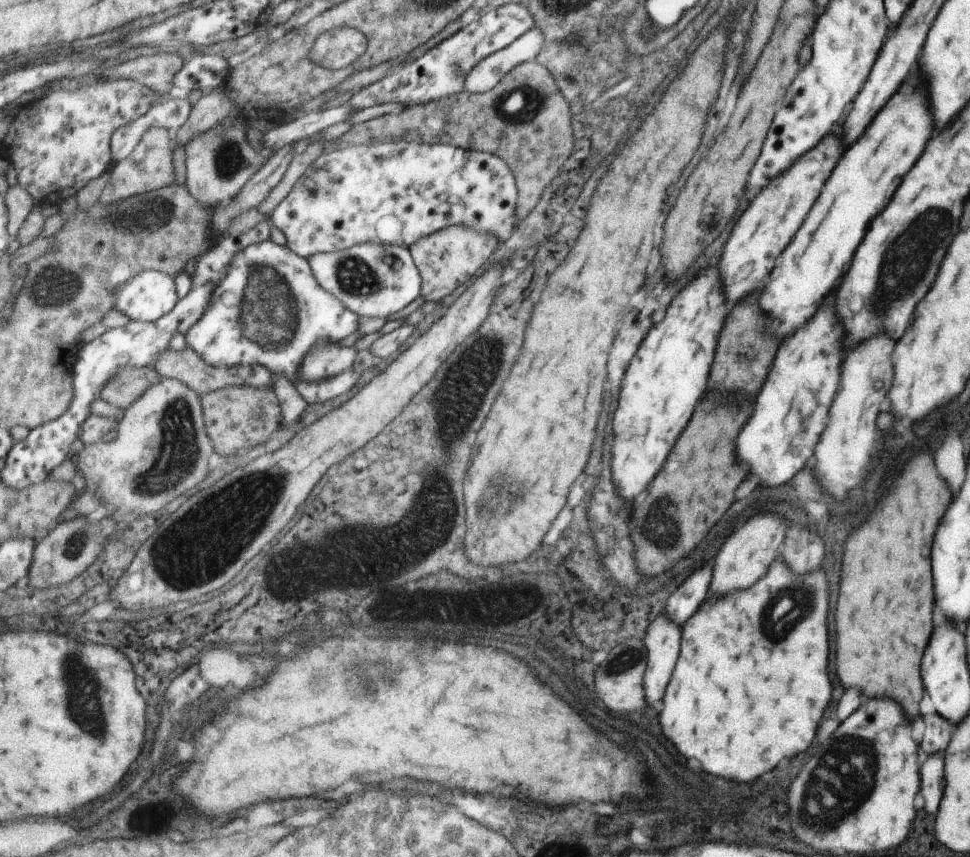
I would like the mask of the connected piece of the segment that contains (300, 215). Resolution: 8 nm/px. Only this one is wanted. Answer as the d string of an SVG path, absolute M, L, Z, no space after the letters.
M417 140L351 146L326 152L310 166L290 196L274 211L271 222L285 234L288 246L307 259L362 242L398 245L408 249L421 238L454 225L496 235L500 242L504 242L512 237L516 229L516 183L509 165L504 164L498 155L486 151Z

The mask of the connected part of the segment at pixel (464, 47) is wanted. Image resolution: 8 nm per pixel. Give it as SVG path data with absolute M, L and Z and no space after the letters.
M508 3L501 9L487 10L486 14L476 18L452 38L445 39L440 45L428 50L417 61L402 65L394 74L386 75L354 94L348 108L359 111L384 103L400 103L405 109L410 109L416 105L436 102L441 98L453 97L464 90L465 78L476 65L512 45L517 38L534 28L534 24L532 11L518 3Z

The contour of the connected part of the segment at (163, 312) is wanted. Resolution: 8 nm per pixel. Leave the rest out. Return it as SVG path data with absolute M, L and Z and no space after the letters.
M147 270L121 284L115 308L131 320L156 322L172 313L180 301L175 277Z

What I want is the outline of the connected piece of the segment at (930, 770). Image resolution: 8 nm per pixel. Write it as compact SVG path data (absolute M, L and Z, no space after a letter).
M930 754L922 764L922 798L926 812L934 814L944 792L944 754Z

